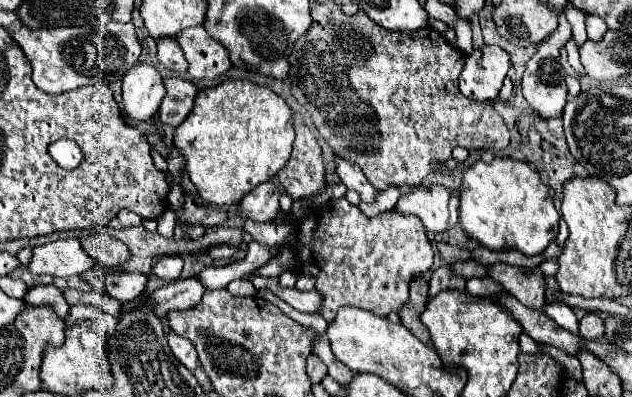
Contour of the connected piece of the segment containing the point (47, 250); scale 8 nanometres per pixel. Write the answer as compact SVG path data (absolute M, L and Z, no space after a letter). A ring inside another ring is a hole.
M61 239L33 249L29 261L29 271L33 275L51 275L51 277L71 277L85 275L95 267L95 261L83 253L83 247L77 239Z

